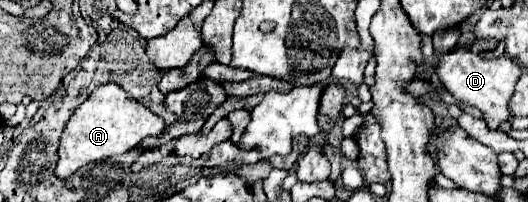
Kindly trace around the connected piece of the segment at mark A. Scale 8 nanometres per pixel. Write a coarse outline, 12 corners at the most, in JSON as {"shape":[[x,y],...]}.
{"shape":[[103,84],[73,112],[55,176],[125,154],[163,120]]}

